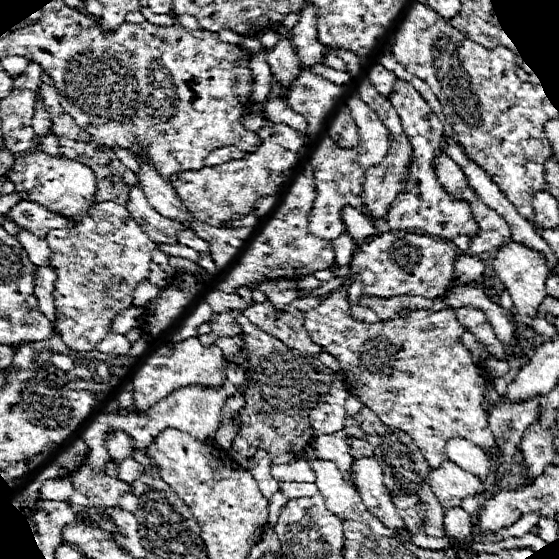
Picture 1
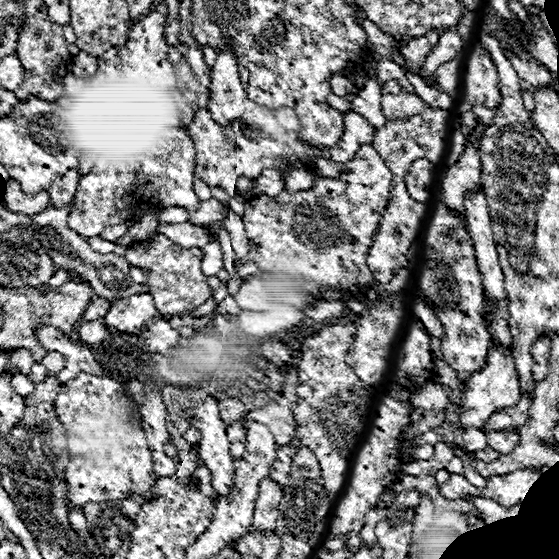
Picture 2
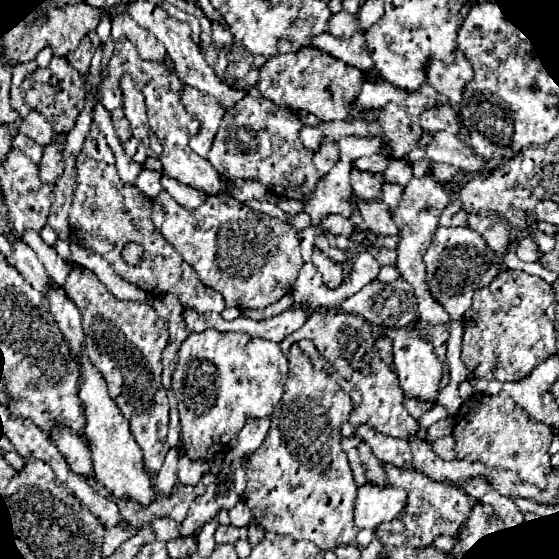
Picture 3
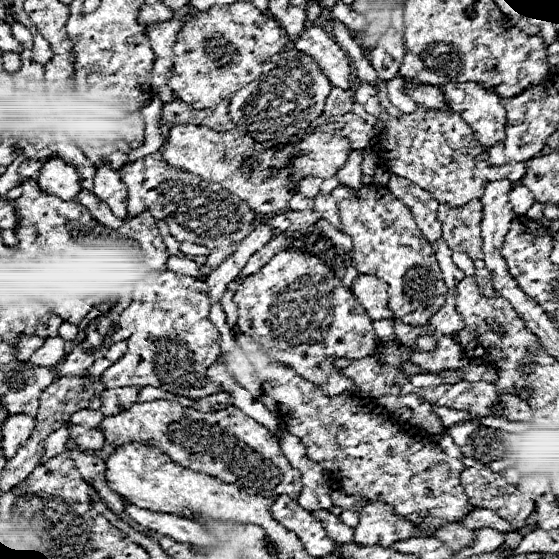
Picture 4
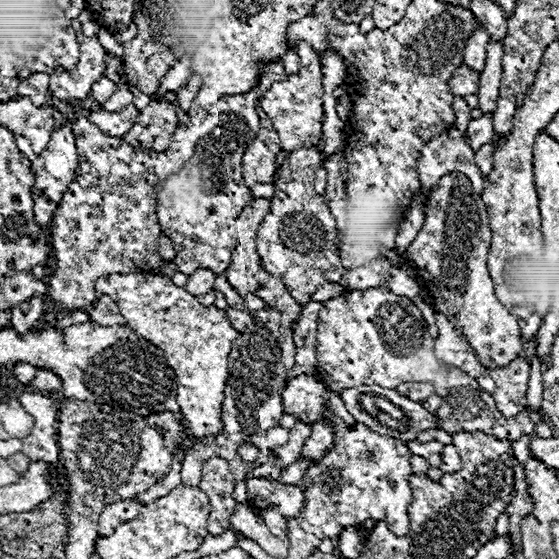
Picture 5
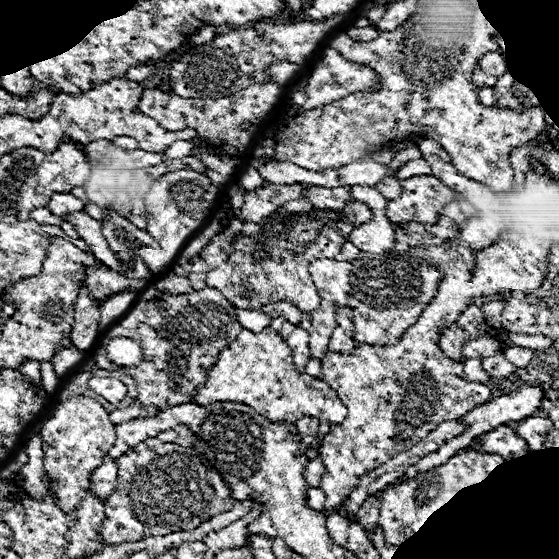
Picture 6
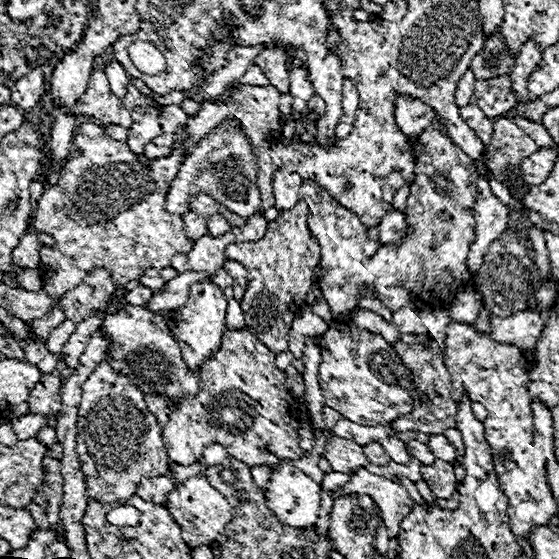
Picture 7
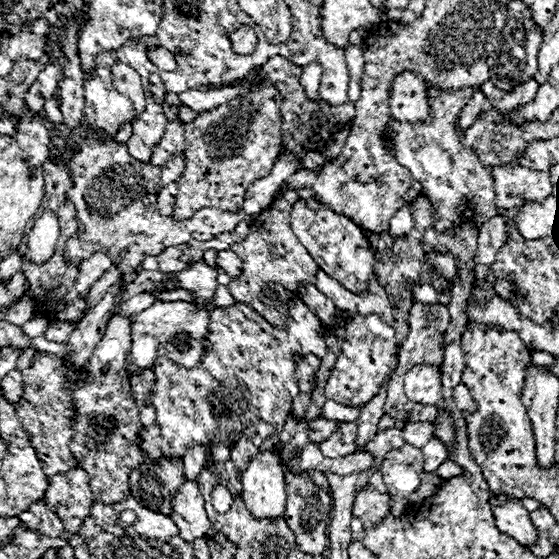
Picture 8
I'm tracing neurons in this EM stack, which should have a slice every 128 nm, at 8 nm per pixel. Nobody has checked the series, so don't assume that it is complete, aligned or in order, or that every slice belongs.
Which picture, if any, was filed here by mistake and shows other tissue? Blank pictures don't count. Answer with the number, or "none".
none

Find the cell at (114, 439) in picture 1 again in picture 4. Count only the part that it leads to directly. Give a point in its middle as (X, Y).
(290, 10)

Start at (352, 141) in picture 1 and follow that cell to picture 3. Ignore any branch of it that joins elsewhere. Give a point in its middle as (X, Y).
(132, 253)

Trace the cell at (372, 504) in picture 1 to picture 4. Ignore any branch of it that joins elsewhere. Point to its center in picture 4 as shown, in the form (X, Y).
(109, 188)

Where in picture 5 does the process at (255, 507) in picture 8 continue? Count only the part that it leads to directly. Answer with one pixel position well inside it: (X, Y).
(288, 501)

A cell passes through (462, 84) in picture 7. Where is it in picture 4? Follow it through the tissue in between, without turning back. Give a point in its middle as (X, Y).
(430, 551)

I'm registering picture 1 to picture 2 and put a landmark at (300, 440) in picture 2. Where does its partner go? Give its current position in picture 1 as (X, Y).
(356, 403)

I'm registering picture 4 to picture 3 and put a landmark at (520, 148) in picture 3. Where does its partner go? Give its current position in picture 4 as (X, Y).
(403, 29)

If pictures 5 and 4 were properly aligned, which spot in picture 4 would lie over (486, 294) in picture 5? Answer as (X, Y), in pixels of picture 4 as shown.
(183, 459)

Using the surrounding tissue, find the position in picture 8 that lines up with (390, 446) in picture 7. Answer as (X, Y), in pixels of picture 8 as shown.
(368, 440)

